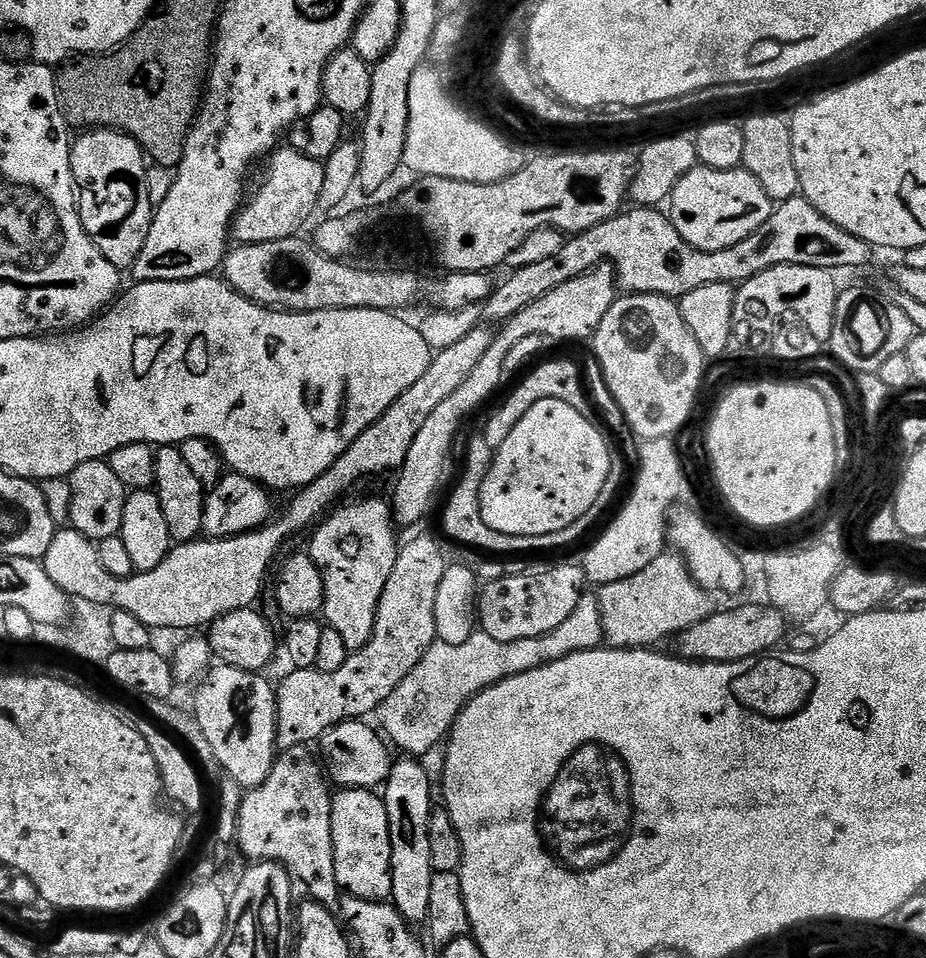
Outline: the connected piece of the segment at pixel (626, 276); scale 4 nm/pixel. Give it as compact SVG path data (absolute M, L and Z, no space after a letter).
M803 195L795 196L789 200L781 200L773 207L770 218L750 234L750 238L742 238L742 242L734 242L734 246L726 246L726 250L698 250L674 230L671 219L659 207L656 206L632 206L627 210L621 211L618 216L611 216L606 222L594 226L585 232L578 232L569 235L564 241L562 250L558 254L551 255L550 258L543 259L542 262L534 262L531 266L522 266L515 269L504 281L497 283L493 287L492 293L482 305L482 316L485 321L493 325L503 325L518 310L526 310L538 298L550 294L550 290L558 290L558 286L563 286L565 282L570 282L579 276L585 276L587 272L600 267L607 262L612 265L616 273L617 285L628 294L650 294L651 296L670 296L679 298L690 294L690 290L698 290L698 286L714 286L715 284L730 284L739 286L745 284L754 274L762 274L762 270L770 270L774 266L814 266L815 268L864 268L868 264L868 259L874 255L871 244L862 242L862 238L856 238L854 234L846 234L842 226L836 226L814 210L810 202L804 199Z

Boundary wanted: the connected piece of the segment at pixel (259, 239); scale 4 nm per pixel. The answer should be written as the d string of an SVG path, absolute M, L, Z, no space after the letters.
M280 146L267 157L268 173L256 193L247 197L242 211L231 225L230 232L237 245L261 244L290 240L319 209L324 165L314 158L306 158L291 146Z

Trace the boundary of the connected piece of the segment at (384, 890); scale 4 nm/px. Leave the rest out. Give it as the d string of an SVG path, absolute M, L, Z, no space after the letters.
M344 788L333 795L332 845L336 884L344 887L347 895L377 902L391 901L394 878L391 876L390 822L387 806L375 791Z

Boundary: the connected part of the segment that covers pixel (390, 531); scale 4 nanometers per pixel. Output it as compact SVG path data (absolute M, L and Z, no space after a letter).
M376 496L351 500L341 503L315 525L312 545L306 548L324 579L323 619L327 627L338 632L350 654L362 650L372 640L378 602L382 590L386 590L386 582L390 582L390 570L394 570L398 551L398 525L391 503Z

